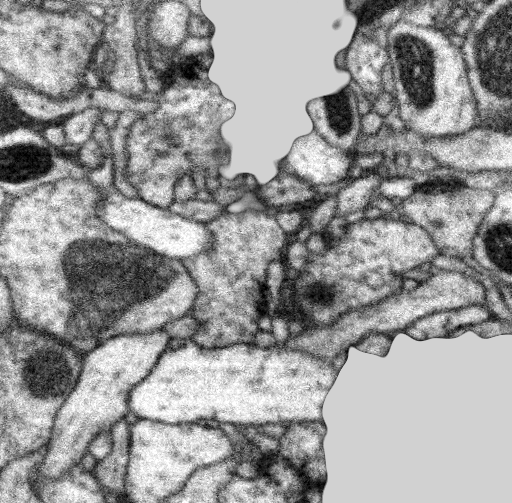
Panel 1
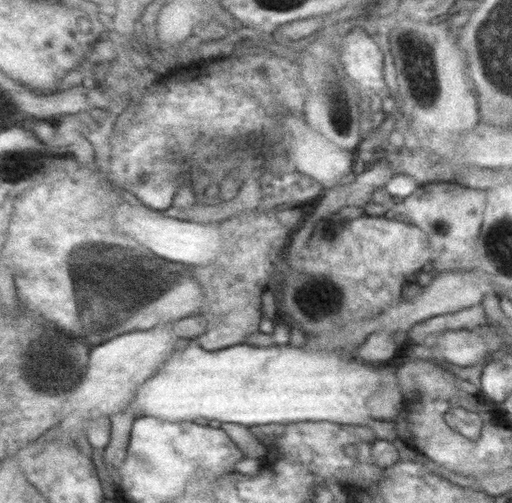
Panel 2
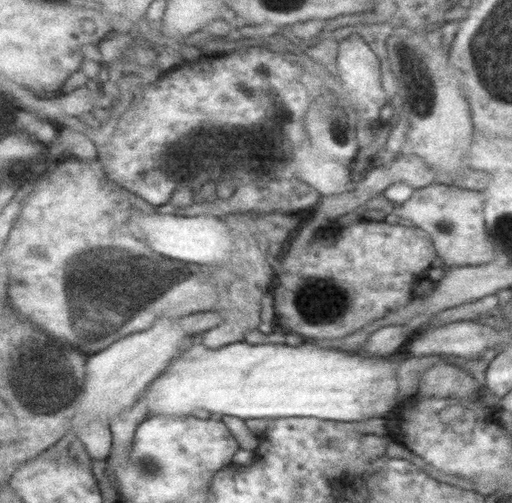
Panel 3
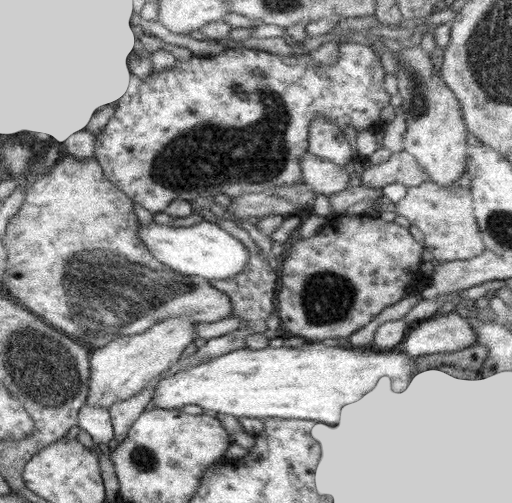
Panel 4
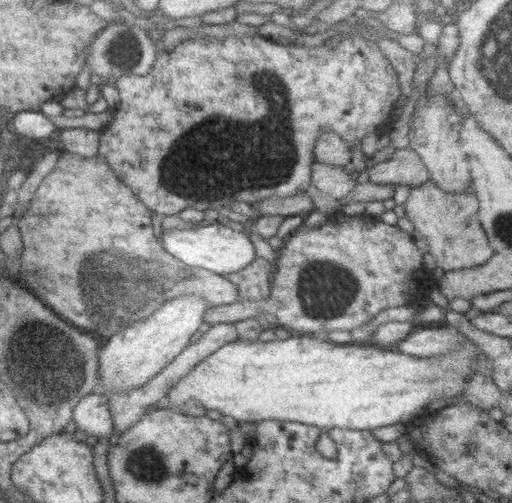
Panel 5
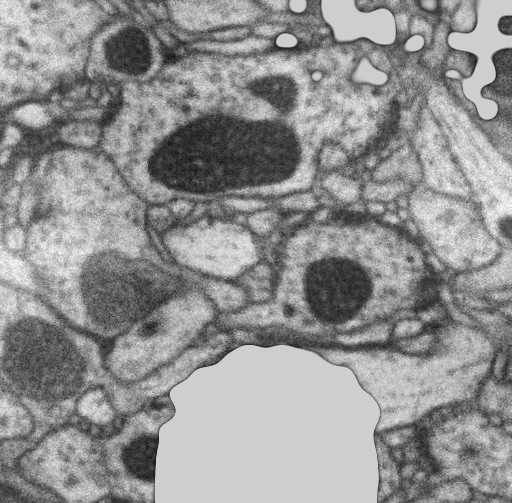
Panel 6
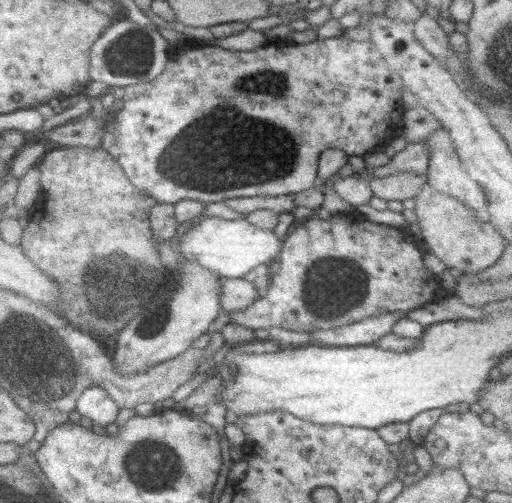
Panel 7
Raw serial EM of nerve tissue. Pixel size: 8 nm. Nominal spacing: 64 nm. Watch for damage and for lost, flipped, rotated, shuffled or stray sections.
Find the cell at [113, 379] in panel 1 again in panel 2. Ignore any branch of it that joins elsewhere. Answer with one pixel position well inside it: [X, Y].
[116, 370]

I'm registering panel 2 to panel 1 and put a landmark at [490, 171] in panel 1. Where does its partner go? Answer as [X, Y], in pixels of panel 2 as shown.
[492, 169]

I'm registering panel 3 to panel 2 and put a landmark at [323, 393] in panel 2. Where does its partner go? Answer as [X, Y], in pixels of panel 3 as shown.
[314, 390]

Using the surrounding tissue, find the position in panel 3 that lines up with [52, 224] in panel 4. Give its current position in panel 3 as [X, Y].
[56, 227]

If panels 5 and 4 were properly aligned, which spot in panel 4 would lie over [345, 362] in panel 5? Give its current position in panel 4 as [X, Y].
[350, 364]

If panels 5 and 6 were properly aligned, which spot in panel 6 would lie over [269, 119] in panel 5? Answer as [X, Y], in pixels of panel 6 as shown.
[271, 120]

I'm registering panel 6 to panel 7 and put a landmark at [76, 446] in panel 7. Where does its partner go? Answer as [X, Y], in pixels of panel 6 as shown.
[76, 442]

